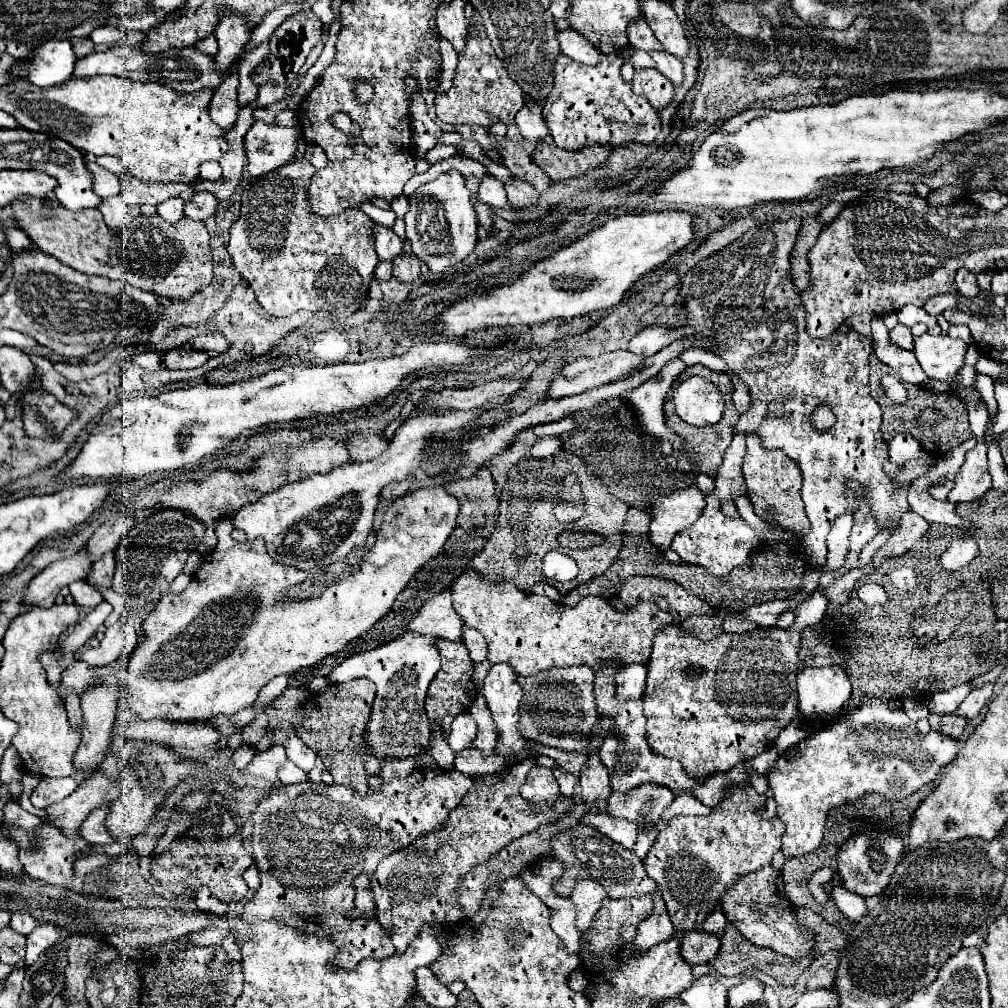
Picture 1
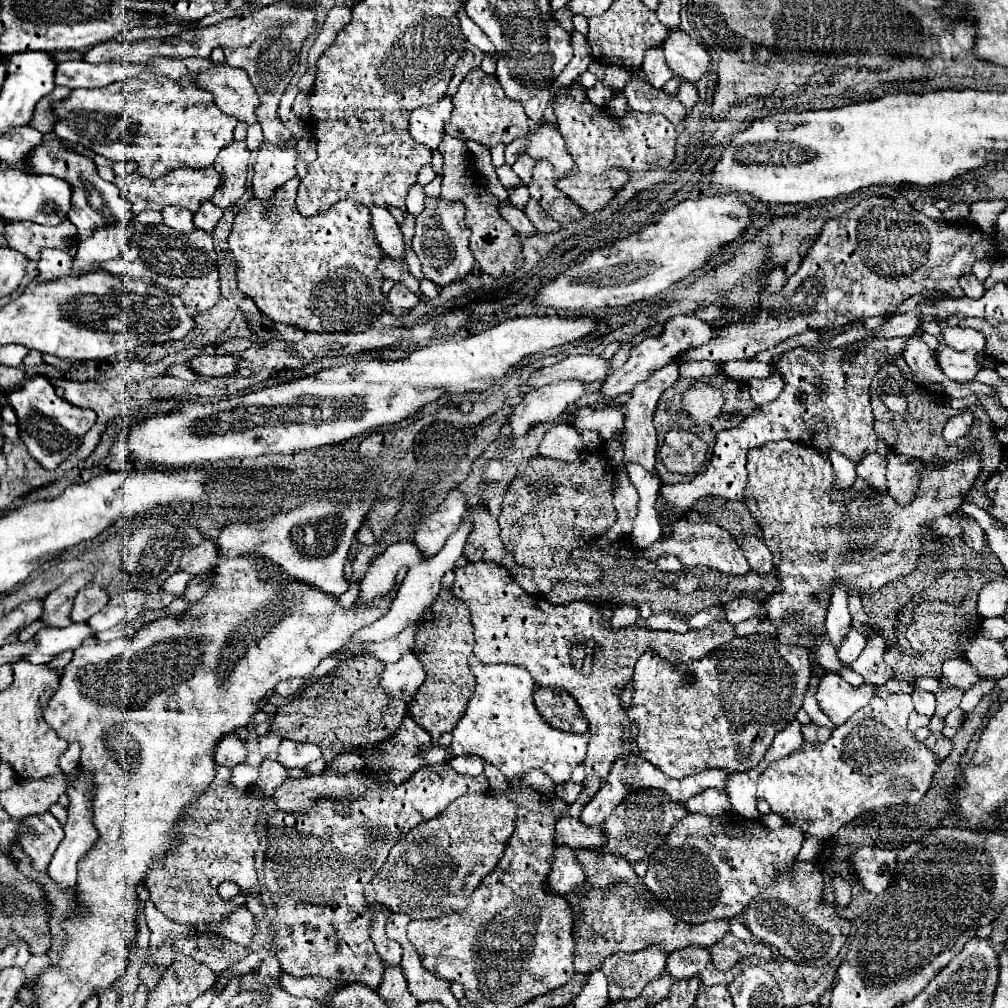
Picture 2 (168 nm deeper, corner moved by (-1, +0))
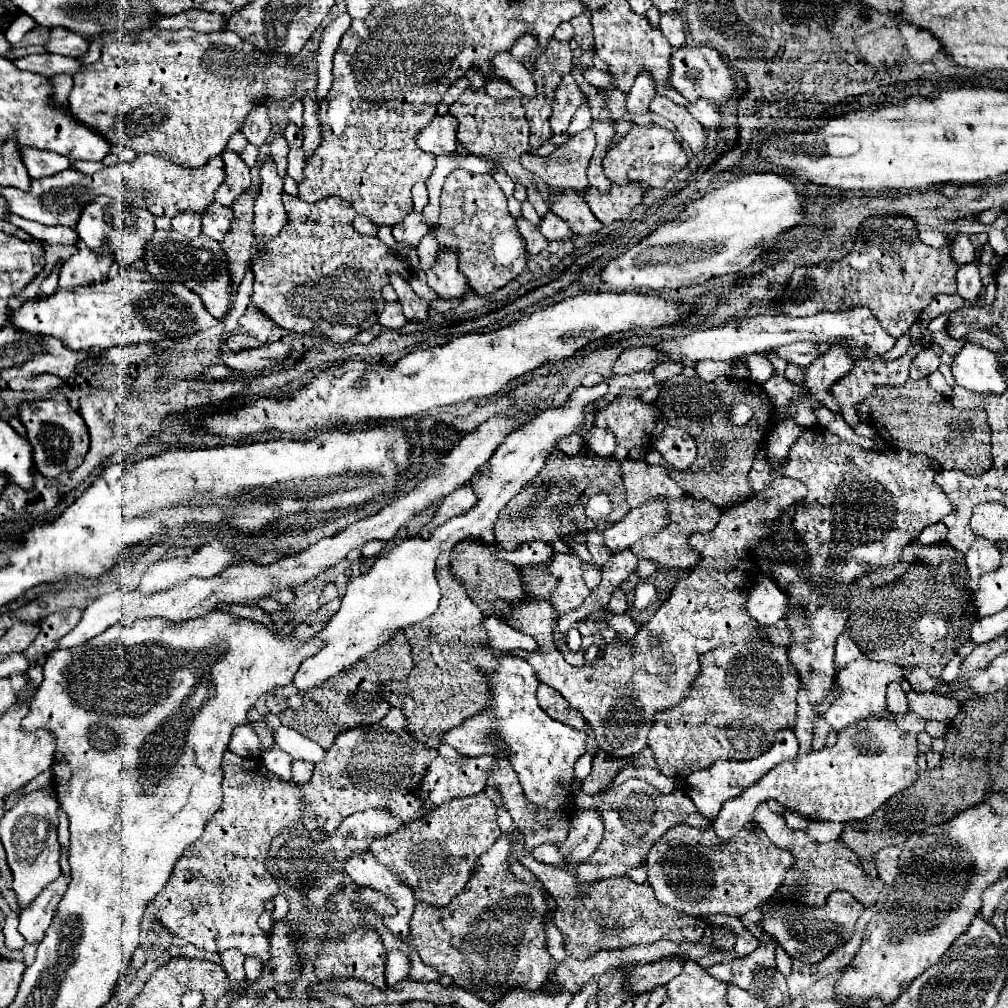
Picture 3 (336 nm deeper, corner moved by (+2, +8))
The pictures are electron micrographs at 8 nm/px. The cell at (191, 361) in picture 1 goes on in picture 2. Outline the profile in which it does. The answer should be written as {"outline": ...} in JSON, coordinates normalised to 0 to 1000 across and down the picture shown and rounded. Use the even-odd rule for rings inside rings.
{"outline":[[[194,352],[188,358],[188,366],[198,370],[200,374],[218,374],[230,372],[240,358],[238,352]]]}

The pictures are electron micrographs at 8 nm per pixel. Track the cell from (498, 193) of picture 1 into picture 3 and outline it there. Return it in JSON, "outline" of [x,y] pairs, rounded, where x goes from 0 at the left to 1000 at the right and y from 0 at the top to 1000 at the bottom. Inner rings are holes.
{"outline":[[[513,215],[513,227],[521,237],[521,245],[525,253],[533,253],[537,247],[543,245],[543,237],[537,233],[535,225],[529,223],[527,219],[523,219],[521,215]]]}

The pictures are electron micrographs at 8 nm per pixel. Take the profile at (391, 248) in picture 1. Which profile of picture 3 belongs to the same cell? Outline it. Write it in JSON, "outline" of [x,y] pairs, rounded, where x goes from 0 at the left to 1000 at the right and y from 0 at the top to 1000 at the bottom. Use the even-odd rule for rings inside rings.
{"outline":[[[388,273],[388,283],[390,287],[394,289],[396,293],[396,299],[400,301],[400,311],[402,314],[408,318],[408,316],[414,316],[414,318],[422,318],[426,314],[426,303],[422,297],[418,297],[406,283],[404,277],[400,277],[398,273]]]}

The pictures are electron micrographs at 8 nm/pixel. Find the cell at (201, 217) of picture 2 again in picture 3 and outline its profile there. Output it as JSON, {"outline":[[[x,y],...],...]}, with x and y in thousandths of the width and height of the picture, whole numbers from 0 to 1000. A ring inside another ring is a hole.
{"outline":[[[211,201],[211,205],[205,207],[205,213],[201,213],[199,219],[201,231],[213,239],[221,239],[221,233],[227,227],[229,217],[231,217],[231,209],[227,205]]]}

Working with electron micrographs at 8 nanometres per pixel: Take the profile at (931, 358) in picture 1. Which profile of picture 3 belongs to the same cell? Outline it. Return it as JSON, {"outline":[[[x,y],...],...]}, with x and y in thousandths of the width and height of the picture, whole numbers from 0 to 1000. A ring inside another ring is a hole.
{"outline":[[[957,340],[953,344],[951,350],[945,352],[945,360],[943,360],[943,370],[947,374],[947,380],[951,384],[957,384],[957,386],[963,386],[963,388],[971,388],[971,390],[995,390],[999,386],[993,370],[993,360],[989,358],[989,352],[969,340]]]}

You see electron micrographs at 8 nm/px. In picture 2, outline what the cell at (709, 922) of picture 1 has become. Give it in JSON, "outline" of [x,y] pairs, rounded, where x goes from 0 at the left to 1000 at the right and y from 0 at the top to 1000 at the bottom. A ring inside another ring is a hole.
{"outline":[[[728,910],[728,912],[724,914],[724,918],[726,918],[724,924],[726,924],[732,932],[736,932],[736,934],[750,934],[750,936],[756,936],[754,932],[750,932],[750,930],[748,930],[740,920],[738,920],[738,916],[736,916],[732,910]]]}

